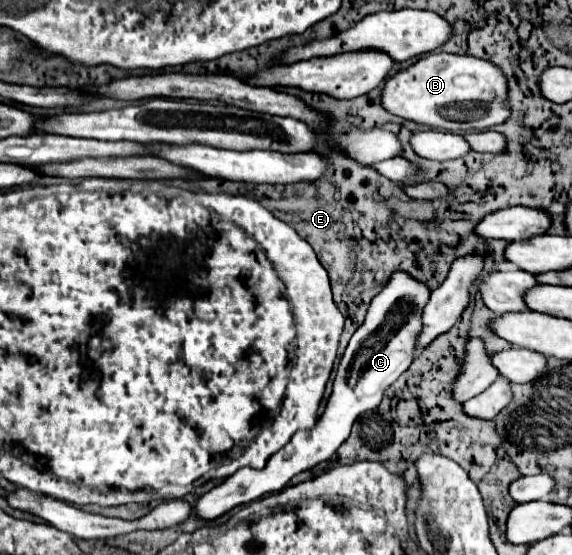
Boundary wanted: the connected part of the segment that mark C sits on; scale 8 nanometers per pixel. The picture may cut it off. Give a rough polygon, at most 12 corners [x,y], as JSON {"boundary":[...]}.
{"boundary":[[393,273],[317,425],[195,501],[213,521],[331,459],[415,357],[425,285]]}

